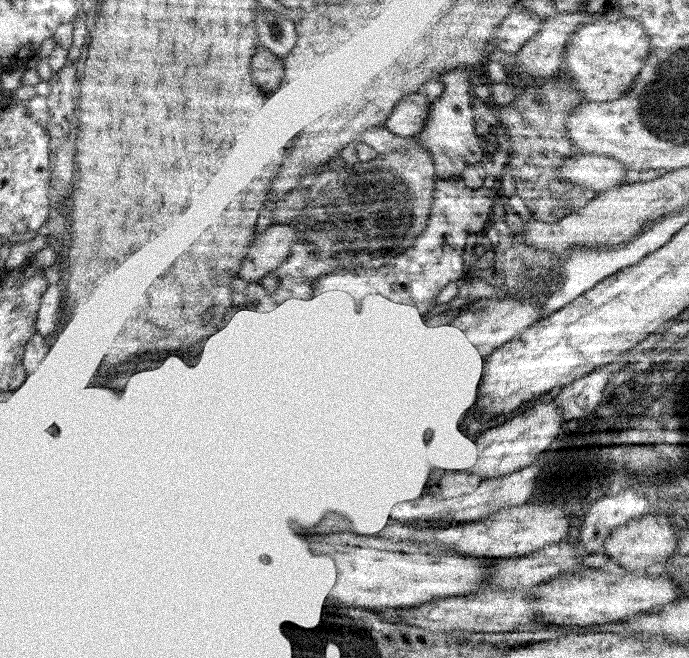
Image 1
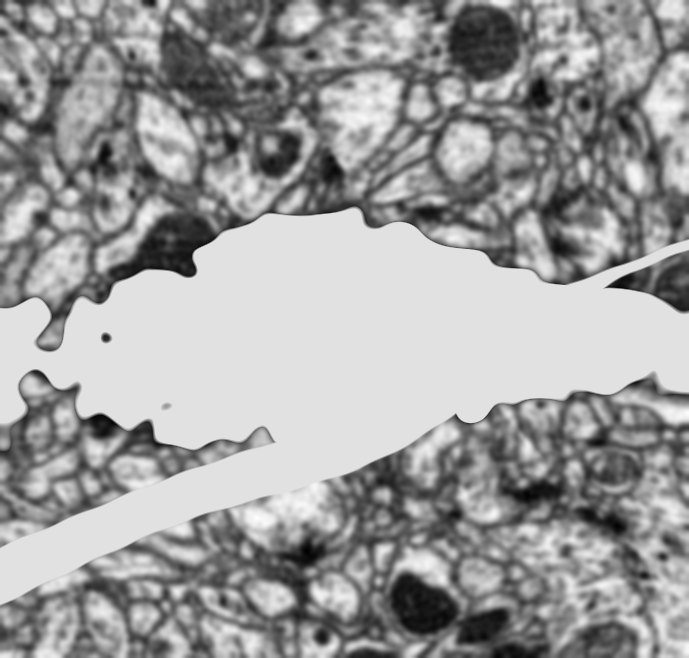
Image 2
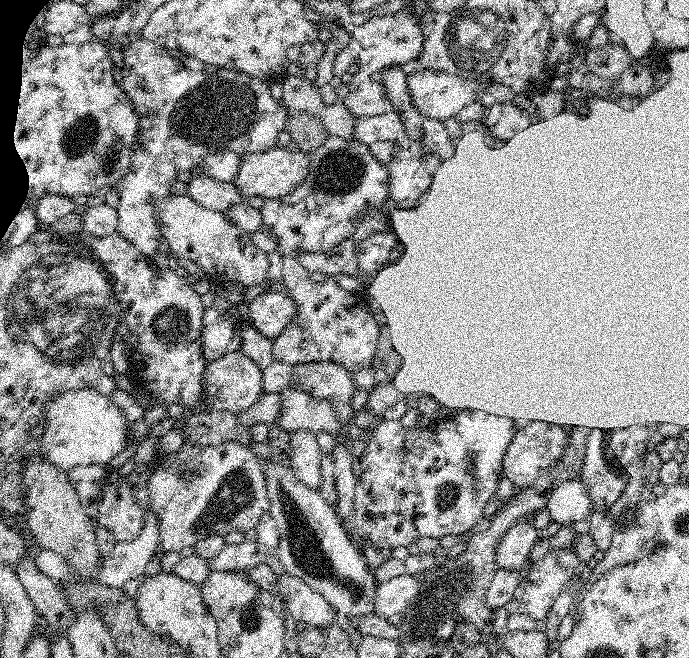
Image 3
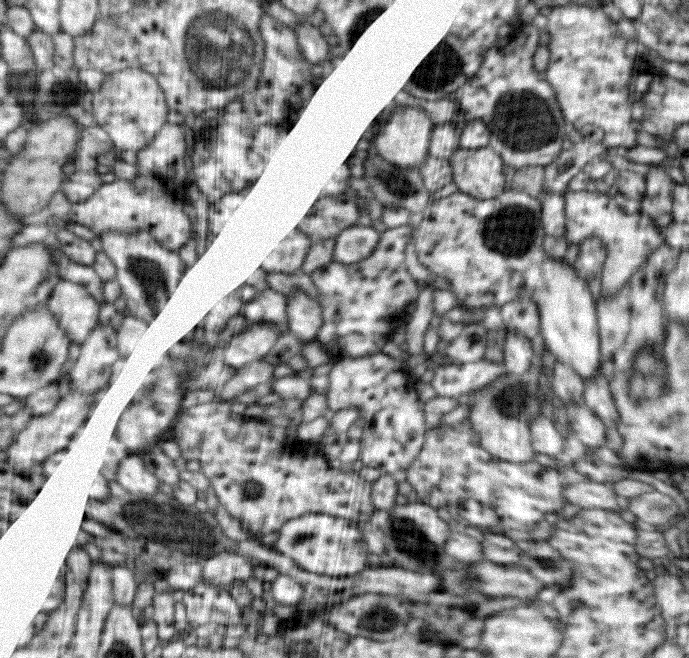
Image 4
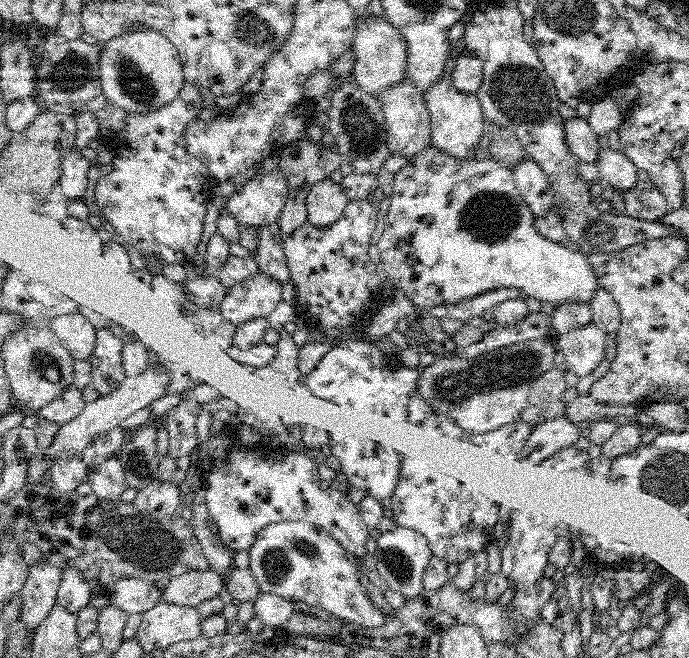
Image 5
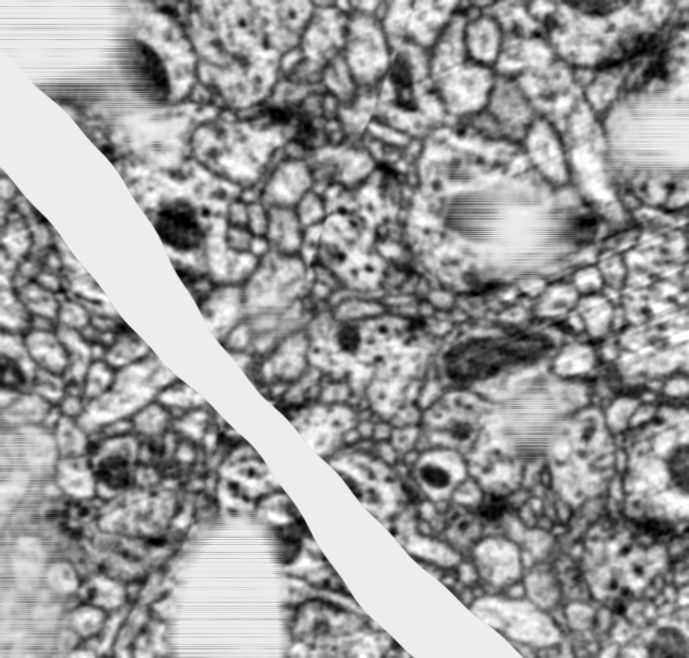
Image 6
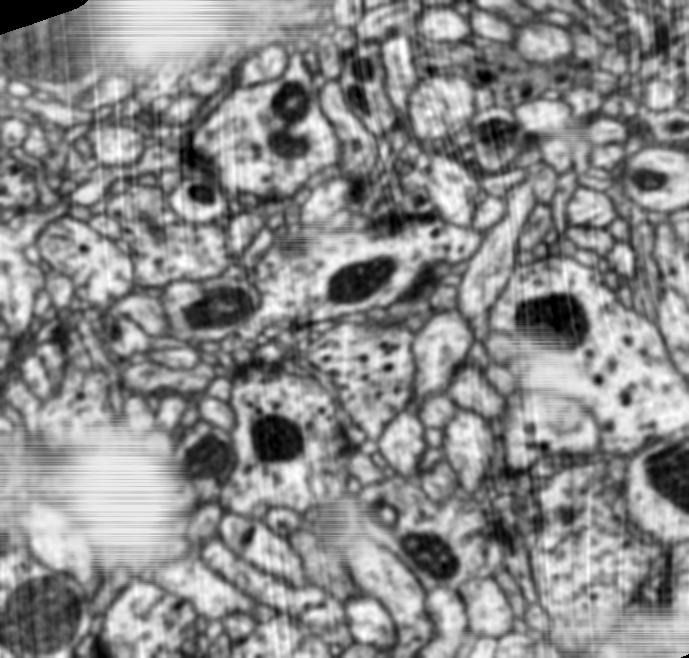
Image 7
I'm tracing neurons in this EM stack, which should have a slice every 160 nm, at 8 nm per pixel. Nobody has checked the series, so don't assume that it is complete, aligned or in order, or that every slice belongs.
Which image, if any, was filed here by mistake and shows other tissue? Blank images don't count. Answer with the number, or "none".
1

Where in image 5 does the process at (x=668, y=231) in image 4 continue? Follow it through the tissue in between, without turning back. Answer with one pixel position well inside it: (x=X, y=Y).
(x=516, y=90)

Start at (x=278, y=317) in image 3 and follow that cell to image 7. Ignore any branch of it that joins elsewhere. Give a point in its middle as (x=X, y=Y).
(x=399, y=445)

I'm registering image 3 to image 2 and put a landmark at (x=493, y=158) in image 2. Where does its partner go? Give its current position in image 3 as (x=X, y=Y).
(x=324, y=146)

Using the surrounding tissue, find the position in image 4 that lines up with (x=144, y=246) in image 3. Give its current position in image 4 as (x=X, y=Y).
(x=369, y=134)

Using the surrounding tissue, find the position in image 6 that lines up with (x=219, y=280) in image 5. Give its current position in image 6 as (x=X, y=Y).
(x=231, y=284)

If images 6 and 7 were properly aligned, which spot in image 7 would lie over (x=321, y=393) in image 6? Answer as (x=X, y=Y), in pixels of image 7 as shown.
(x=345, y=227)

